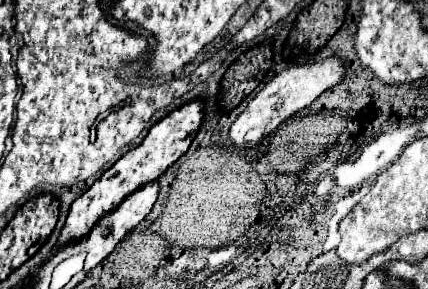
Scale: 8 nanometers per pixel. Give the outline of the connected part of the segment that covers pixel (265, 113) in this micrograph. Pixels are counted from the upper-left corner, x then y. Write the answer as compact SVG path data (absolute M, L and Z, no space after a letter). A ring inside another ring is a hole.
M328 57L322 59L318 63L306 63L306 65L298 65L298 67L290 67L282 73L278 73L270 83L264 85L264 89L260 89L250 103L246 105L246 109L236 117L236 121L230 127L230 141L236 147L256 147L262 143L264 137L268 137L272 131L276 131L288 117L292 117L294 113L302 111L304 107L312 105L312 101L326 91L328 87L336 85L342 77L344 77L344 65L338 57Z

